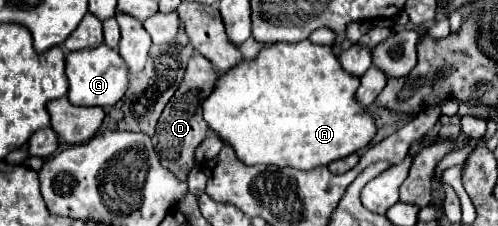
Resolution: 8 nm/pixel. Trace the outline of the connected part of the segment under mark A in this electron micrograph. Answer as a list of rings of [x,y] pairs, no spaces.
[[[277,42],[263,46],[253,60],[243,60],[229,72],[221,74],[215,92],[203,102],[203,118],[209,128],[233,144],[239,160],[245,164],[279,164],[297,170],[327,166],[333,160],[347,158],[371,144],[377,134],[371,110],[355,100],[359,78],[345,72],[329,44]]]

